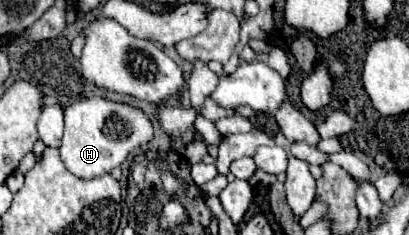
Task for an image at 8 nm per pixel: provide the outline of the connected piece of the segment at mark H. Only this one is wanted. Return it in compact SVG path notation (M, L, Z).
M105 98L77 100L64 108L64 131L59 152L69 172L79 178L95 178L119 166L129 152L147 144L153 136L151 120L133 106L115 104Z

